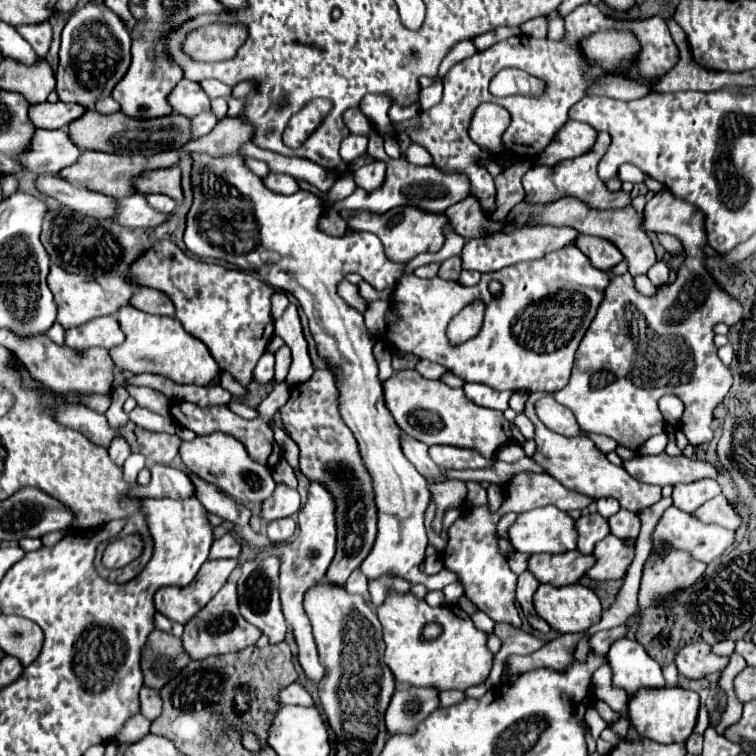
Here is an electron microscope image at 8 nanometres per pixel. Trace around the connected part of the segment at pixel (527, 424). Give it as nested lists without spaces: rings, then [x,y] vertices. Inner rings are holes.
[[[519,413],[517,417],[515,417],[515,421],[513,421],[515,425],[517,425],[517,429],[523,433],[523,437],[525,439],[531,439],[533,437],[533,423],[523,415],[523,413]]]

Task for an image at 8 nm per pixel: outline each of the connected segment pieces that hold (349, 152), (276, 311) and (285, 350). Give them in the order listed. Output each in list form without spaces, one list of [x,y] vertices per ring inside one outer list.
[[[351,133],[349,137],[345,137],[345,139],[341,141],[339,153],[341,153],[343,161],[351,163],[353,159],[357,159],[357,157],[361,157],[361,155],[367,153],[367,137],[363,137],[363,135],[353,135],[353,133]]]
[[[277,291],[277,293],[273,295],[273,307],[271,307],[271,315],[273,315],[273,319],[281,317],[281,313],[287,309],[287,305],[289,305],[289,299],[285,297],[285,293]]]
[[[281,347],[275,353],[275,381],[277,383],[283,383],[285,381],[287,371],[289,371],[289,365],[291,365],[291,351],[289,351],[289,347]]]

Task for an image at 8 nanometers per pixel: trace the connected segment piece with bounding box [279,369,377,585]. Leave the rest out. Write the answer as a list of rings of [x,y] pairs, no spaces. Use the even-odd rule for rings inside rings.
[[[315,369],[313,377],[305,383],[291,385],[291,397],[289,401],[279,409],[281,419],[283,419],[283,429],[291,435],[291,439],[299,445],[299,467],[301,473],[309,481],[321,481],[331,493],[333,499],[337,501],[337,553],[329,565],[329,573],[325,573],[327,581],[335,585],[345,585],[345,579],[349,573],[361,565],[361,561],[369,555],[369,549],[373,547],[375,535],[377,535],[377,507],[375,507],[375,497],[373,497],[373,479],[369,477],[369,471],[365,469],[365,463],[361,461],[361,453],[357,447],[357,441],[351,433],[351,429],[343,423],[339,415],[339,393],[335,385],[335,377],[329,369]]]

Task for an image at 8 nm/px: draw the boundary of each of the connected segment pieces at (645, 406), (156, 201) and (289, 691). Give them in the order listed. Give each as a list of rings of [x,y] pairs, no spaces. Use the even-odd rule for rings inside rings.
[[[661,189],[655,193],[644,208],[643,228],[654,233],[668,233],[679,239],[685,247],[685,261],[679,265],[679,279],[671,283],[671,287],[659,287],[653,297],[643,297],[635,289],[635,281],[629,273],[611,277],[609,287],[605,289],[605,297],[597,309],[595,319],[591,321],[575,357],[575,367],[567,387],[553,393],[553,399],[565,407],[569,407],[577,423],[583,431],[603,433],[613,437],[619,445],[625,445],[637,451],[651,435],[665,431],[666,423],[659,413],[659,399],[667,393],[677,395],[684,403],[680,428],[693,447],[709,443],[713,439],[713,409],[723,401],[727,391],[733,385],[731,371],[717,357],[717,347],[713,343],[713,327],[717,323],[733,325],[741,319],[741,303],[727,291],[723,291],[711,273],[705,269],[705,215],[695,205],[673,197],[669,189]]]
[[[145,195],[149,205],[161,213],[171,213],[175,209],[175,201],[167,195]]]
[[[299,683],[289,685],[287,689],[281,691],[279,695],[281,703],[289,703],[289,705],[303,705],[303,707],[313,707],[313,697],[309,695],[309,691],[305,687],[301,687]]]

